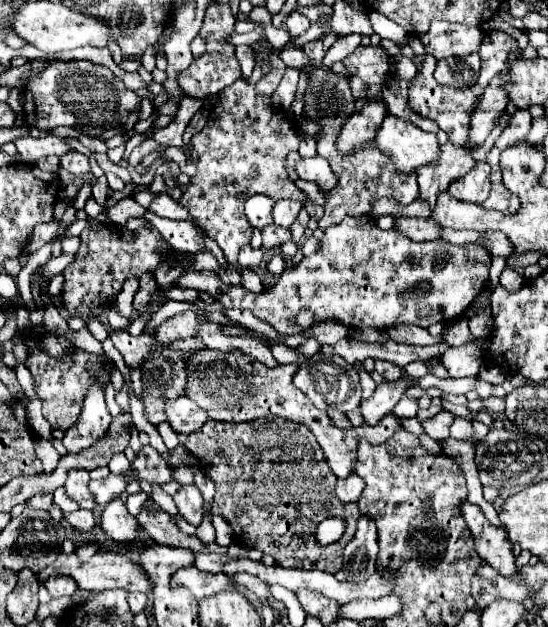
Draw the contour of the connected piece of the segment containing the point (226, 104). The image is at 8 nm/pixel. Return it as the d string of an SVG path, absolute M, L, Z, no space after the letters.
M265 40L251 44L251 50L255 62L269 66L269 72L255 84L247 78L239 78L227 90L219 92L219 102L213 106L205 128L193 136L199 154L199 172L181 196L181 204L189 208L189 214L199 222L207 236L217 240L231 266L237 266L239 250L249 244L253 236L253 226L245 216L245 202L249 196L265 194L273 200L309 200L285 170L285 158L299 148L301 134L297 132L295 122L283 110L275 108L269 98L279 86L287 66L273 54L273 48Z

